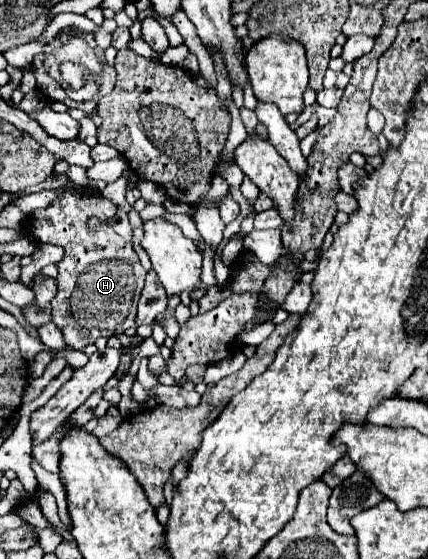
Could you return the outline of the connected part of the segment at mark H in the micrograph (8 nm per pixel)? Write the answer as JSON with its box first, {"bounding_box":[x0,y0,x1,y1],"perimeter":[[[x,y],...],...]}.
{"bounding_box":[28,188,146,350],"perimeter":[[[90,188],[66,190],[52,206],[46,210],[36,210],[28,216],[30,222],[36,220],[32,236],[36,236],[38,242],[58,244],[66,252],[58,262],[58,292],[50,306],[52,322],[64,334],[66,348],[72,350],[84,350],[100,336],[110,338],[132,328],[136,304],[146,278],[146,270],[142,268],[132,244],[118,236],[112,226],[100,226],[94,232],[88,230],[86,220],[90,216],[98,216],[100,220],[110,220],[116,216],[114,202]]]}

